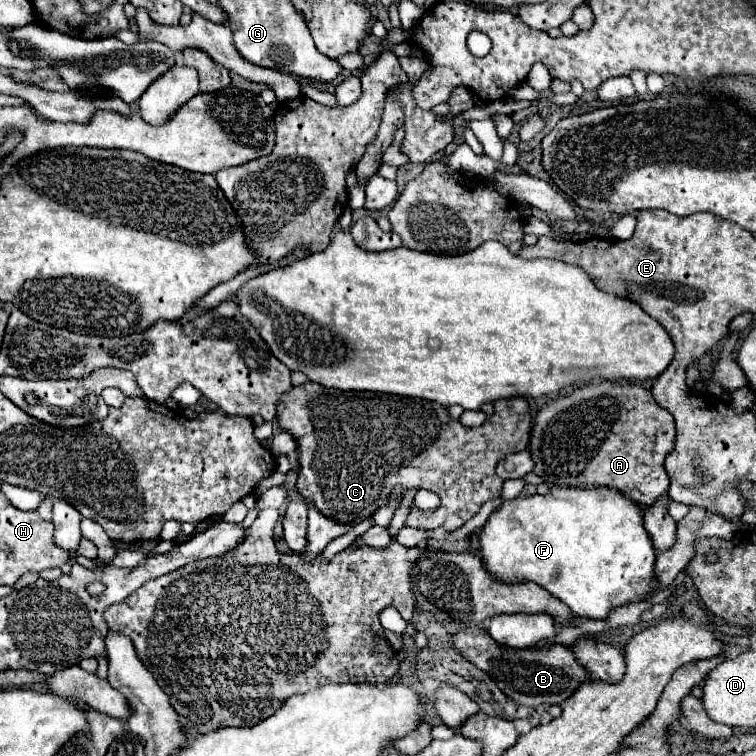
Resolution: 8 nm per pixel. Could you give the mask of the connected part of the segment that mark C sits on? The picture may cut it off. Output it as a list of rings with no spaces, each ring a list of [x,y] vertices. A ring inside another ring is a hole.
[[[304,383],[292,387],[280,401],[278,407],[278,423],[282,429],[290,431],[298,443],[300,451],[300,473],[298,473],[298,489],[304,499],[312,501],[324,515],[332,515],[332,519],[352,521],[370,517],[380,505],[386,503],[390,495],[404,493],[410,487],[438,491],[440,507],[436,511],[418,511],[412,507],[412,515],[406,525],[416,529],[436,529],[446,527],[454,531],[470,521],[480,507],[500,497],[502,483],[496,475],[496,465],[506,455],[520,453],[528,445],[530,437],[530,409],[524,399],[500,399],[494,403],[498,415],[498,425],[494,417],[486,419],[482,427],[464,429],[458,421],[448,417],[446,407],[440,407],[432,401],[410,399],[386,393],[364,393],[364,391],[338,391],[328,389],[318,383]]]

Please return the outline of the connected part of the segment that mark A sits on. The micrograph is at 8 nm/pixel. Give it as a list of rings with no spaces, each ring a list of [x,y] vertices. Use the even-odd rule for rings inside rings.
[[[590,383],[574,389],[568,395],[560,395],[550,403],[538,407],[536,423],[530,437],[530,455],[534,461],[534,473],[540,475],[548,485],[556,487],[586,487],[586,485],[608,485],[616,487],[632,501],[648,507],[660,495],[668,493],[670,477],[664,469],[664,459],[674,447],[674,419],[672,415],[656,405],[650,391],[640,385],[618,385],[618,383]]]

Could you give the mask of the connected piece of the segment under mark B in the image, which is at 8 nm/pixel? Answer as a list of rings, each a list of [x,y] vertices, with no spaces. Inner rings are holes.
[[[468,627],[454,633],[452,645],[464,659],[488,673],[508,697],[524,705],[562,705],[576,691],[580,681],[590,677],[588,671],[576,663],[572,651],[558,643],[536,645],[530,649],[510,649],[496,643],[486,629]]]

